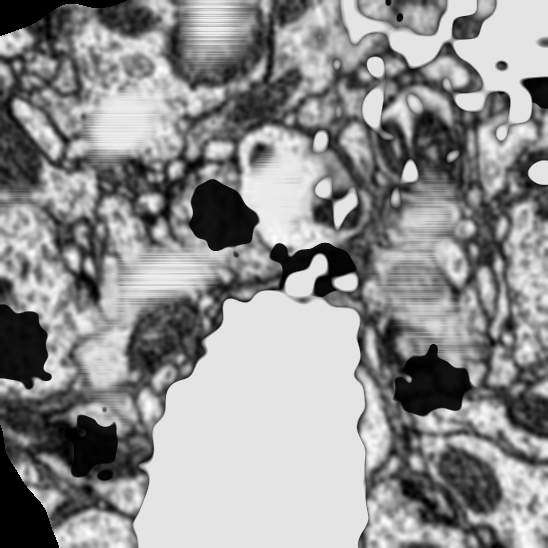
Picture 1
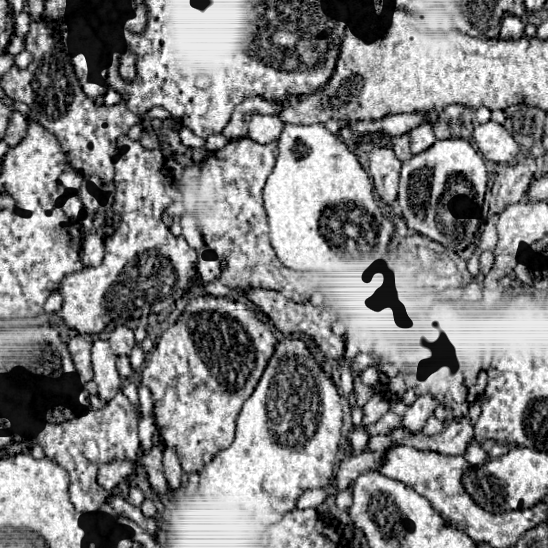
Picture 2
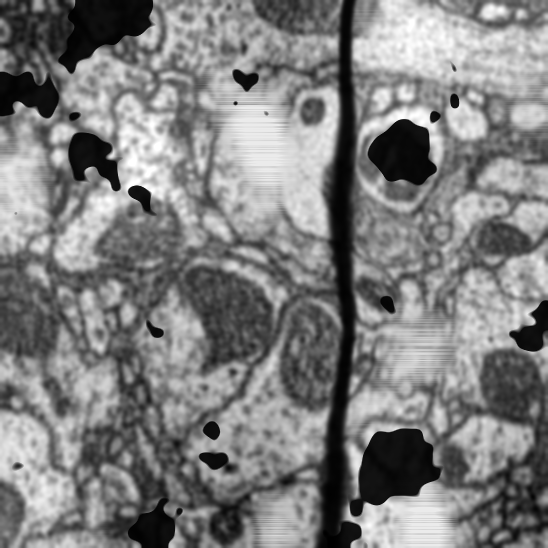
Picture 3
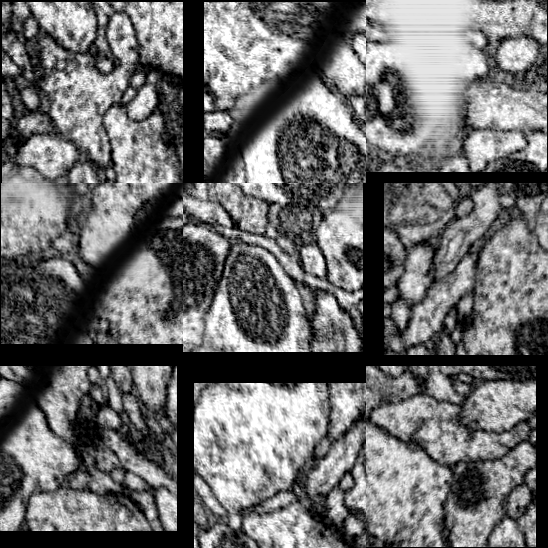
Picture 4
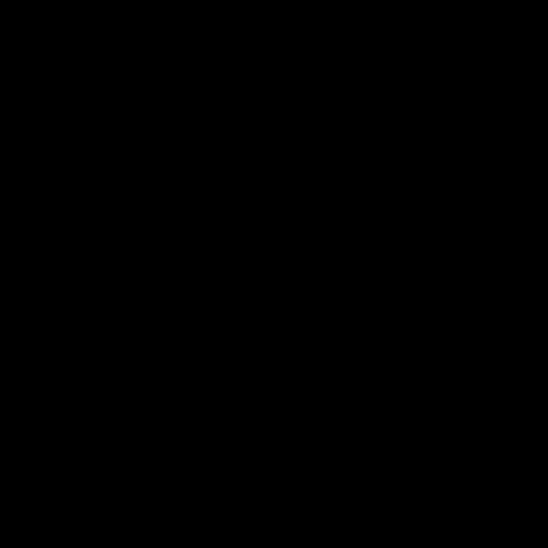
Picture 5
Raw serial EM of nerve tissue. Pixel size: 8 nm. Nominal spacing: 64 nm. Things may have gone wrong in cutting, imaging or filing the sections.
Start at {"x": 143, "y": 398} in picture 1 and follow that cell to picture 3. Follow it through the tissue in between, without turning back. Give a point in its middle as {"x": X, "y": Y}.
{"x": 96, "y": 332}

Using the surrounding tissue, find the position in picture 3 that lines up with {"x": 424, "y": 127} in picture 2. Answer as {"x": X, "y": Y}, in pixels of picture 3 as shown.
{"x": 393, "y": 91}

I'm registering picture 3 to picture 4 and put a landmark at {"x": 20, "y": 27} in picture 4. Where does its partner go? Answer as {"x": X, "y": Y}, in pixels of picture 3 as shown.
{"x": 34, "y": 3}

